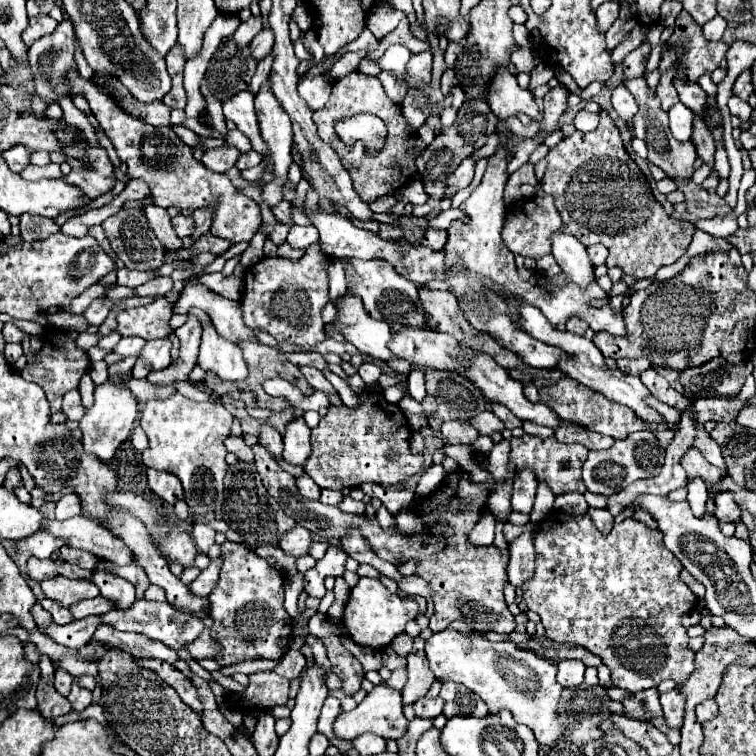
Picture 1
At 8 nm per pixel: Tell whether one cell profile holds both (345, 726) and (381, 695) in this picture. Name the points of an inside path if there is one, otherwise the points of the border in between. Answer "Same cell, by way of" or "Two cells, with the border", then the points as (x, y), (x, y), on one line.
Same cell, by way of (362, 709)

